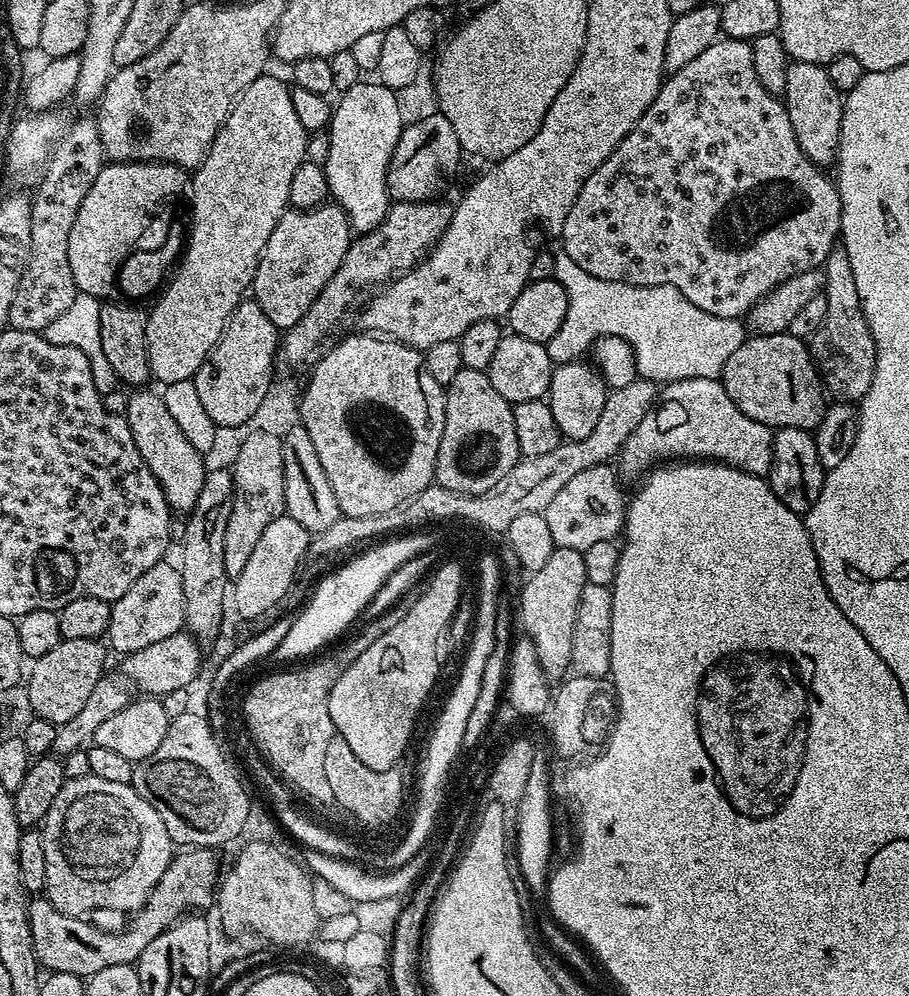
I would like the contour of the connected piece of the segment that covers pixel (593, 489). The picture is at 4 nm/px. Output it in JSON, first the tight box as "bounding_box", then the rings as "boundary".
{"bounding_box":[543,463,626,552],"boundary":[[[611,463],[595,464],[582,474],[574,474],[566,486],[546,506],[543,515],[546,526],[550,526],[550,538],[557,548],[569,548],[585,552],[594,542],[616,540],[624,531],[626,523],[626,496],[620,493],[620,484],[616,481],[618,472]]]}

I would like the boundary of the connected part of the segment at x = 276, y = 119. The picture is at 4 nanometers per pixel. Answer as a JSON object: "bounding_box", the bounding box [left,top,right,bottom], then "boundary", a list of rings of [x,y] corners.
{"bounding_box":[146,74,309,384],"boundary":[[[271,74],[259,76],[257,80],[250,82],[250,86],[246,86],[246,90],[236,100],[236,104],[230,110],[230,114],[224,119],[224,125],[221,126],[220,132],[208,148],[208,153],[204,156],[203,162],[201,162],[199,168],[195,169],[194,175],[190,180],[190,196],[192,192],[192,230],[190,226],[190,231],[186,236],[186,247],[183,249],[182,255],[178,260],[178,267],[180,266],[180,269],[177,270],[176,268],[171,273],[170,279],[163,285],[159,295],[155,297],[154,302],[156,302],[156,305],[150,308],[148,312],[146,346],[148,347],[148,361],[150,362],[153,381],[158,382],[158,380],[161,380],[164,384],[180,384],[183,380],[184,383],[191,381],[198,369],[207,360],[208,355],[214,350],[218,338],[224,333],[224,327],[230,318],[230,314],[234,314],[234,306],[238,306],[241,300],[249,295],[252,279],[258,270],[260,255],[266,246],[266,242],[270,242],[270,234],[274,234],[274,226],[278,226],[282,214],[289,211],[290,182],[294,179],[294,172],[306,160],[309,137],[309,131],[303,128],[302,121],[298,118],[297,111],[294,110],[292,88],[289,85],[284,85],[278,77],[271,76]]]}

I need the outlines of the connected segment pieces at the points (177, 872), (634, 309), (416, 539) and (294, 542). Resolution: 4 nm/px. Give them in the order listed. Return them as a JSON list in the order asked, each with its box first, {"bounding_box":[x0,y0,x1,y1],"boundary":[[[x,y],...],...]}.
[{"bounding_box":[28,848,222,978],"boundary":[[[210,848],[177,851],[172,857],[170,866],[166,866],[166,874],[162,874],[158,886],[154,886],[148,901],[134,913],[129,919],[132,921],[121,932],[103,932],[98,925],[91,924],[91,919],[62,914],[62,910],[58,910],[47,898],[33,899],[28,905],[30,934],[34,940],[34,954],[40,962],[41,969],[48,972],[69,972],[87,978],[98,974],[98,970],[106,970],[106,966],[135,965],[139,961],[142,950],[146,950],[146,946],[150,946],[150,942],[154,942],[158,934],[165,932],[169,926],[193,910],[204,910],[200,908],[208,908],[211,904],[213,907],[218,896],[218,881],[222,876],[220,860],[216,855],[217,853]]]},{"bounding_box":[548,250,746,382],"boundary":[[[560,250],[555,253],[554,270],[556,279],[566,290],[568,305],[566,318],[562,318],[562,326],[558,326],[558,334],[548,340],[548,353],[553,365],[571,364],[579,361],[584,351],[586,353],[593,347],[597,337],[617,336],[622,338],[633,348],[634,358],[637,362],[637,374],[641,380],[654,380],[657,382],[671,382],[685,380],[686,378],[717,379],[726,366],[726,358],[742,346],[746,339],[746,328],[740,320],[718,318],[714,314],[706,314],[706,310],[698,310],[682,290],[674,286],[630,286],[626,282],[606,282],[602,278],[594,278]]]},{"bounding_box":[276,530,422,662],"boundary":[[[416,530],[411,534],[396,534],[391,538],[381,539],[379,542],[368,546],[373,546],[373,548],[366,549],[361,556],[354,557],[349,564],[342,565],[338,570],[336,568],[329,571],[311,589],[306,603],[299,609],[295,619],[292,620],[290,630],[286,632],[286,638],[282,638],[282,642],[278,642],[276,648],[280,661],[296,662],[299,661],[296,660],[299,656],[309,655],[308,657],[311,657],[313,654],[327,649],[337,638],[343,637],[349,631],[347,628],[356,619],[358,621],[361,619],[364,608],[378,594],[379,588],[390,578],[390,574],[393,574],[394,570],[398,570],[404,562],[409,562],[416,555],[422,554],[420,551],[421,537],[422,531]]]},{"bounding_box":[234,514,310,619],"boundary":[[[287,514],[274,518],[274,522],[266,526],[262,538],[258,538],[258,543],[250,553],[250,559],[246,561],[242,574],[234,577],[236,616],[255,619],[271,607],[279,605],[280,599],[290,590],[292,584],[296,583],[298,573],[305,563],[304,555],[307,557],[309,552],[310,534],[301,524],[294,522],[294,518]]]}]

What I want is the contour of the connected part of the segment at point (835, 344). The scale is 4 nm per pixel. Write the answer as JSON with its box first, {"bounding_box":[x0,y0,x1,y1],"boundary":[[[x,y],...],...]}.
{"bounding_box":[810,246,874,402],"boundary":[[[842,246],[832,249],[832,253],[822,265],[822,271],[826,319],[822,321],[820,329],[810,337],[810,351],[825,389],[829,393],[836,392],[837,401],[859,402],[870,390],[870,382],[874,382],[874,334],[870,334],[870,326],[866,322],[862,302],[858,298],[858,282],[854,282],[854,270],[850,270],[850,258]]]}

